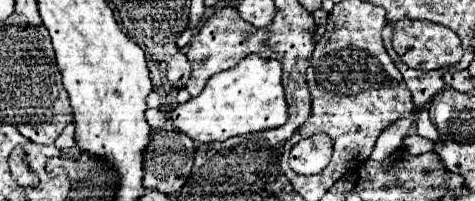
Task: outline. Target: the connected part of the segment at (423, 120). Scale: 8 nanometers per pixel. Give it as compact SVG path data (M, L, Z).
M421 108L419 112L417 112L417 134L419 136L423 136L423 138L431 138L433 142L437 140L437 130L435 130L435 126L431 124L431 120L429 120L429 112L427 112L427 108Z

